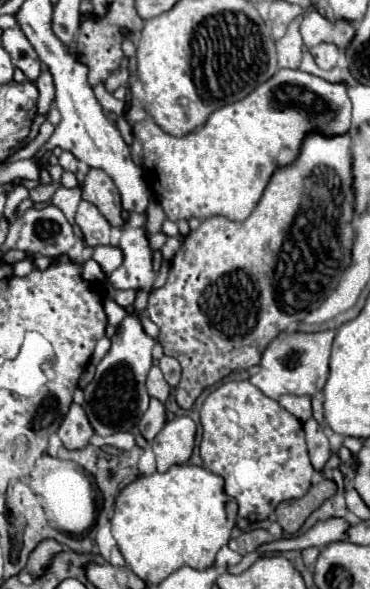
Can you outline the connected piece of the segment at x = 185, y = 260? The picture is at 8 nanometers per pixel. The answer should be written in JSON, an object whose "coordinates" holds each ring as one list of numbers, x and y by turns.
{"coordinates":[[309,133,301,145,301,153,297,157,295,163,287,165,287,167,279,167,259,205,255,207,255,211,245,219,245,221,229,221,225,217,209,217,201,221,201,227,197,231,191,231,185,241,183,247,175,253,175,257,171,259,171,269,169,269,169,277,167,283,161,289,155,289,149,295,149,319,161,329,159,333,159,343,163,345,165,355,175,357,181,367,183,367,183,375,179,385,175,387,175,397,177,397,177,405,181,409,191,409,195,399,211,385,219,383,223,377,227,377,229,373,233,373,235,369,249,369,253,365,257,365,261,361,261,355,265,353,265,347,281,333,287,331,289,327,301,323,307,313,311,313,313,309,317,309,329,295,331,291,337,287,341,275,345,273,345,269,351,263,351,245,353,245,353,229,351,229,351,219,353,219,353,187,351,187,351,133,341,135,341,137,323,137,319,133]]}

